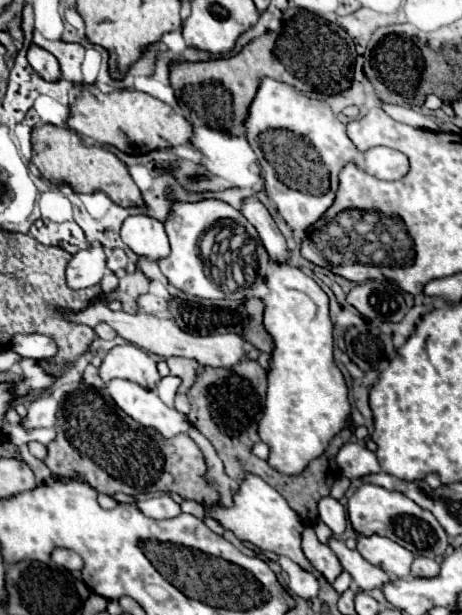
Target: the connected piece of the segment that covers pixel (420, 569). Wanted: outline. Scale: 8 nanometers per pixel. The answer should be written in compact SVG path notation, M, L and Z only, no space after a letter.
M417 556L413 566L411 566L411 574L419 576L419 578L433 578L439 574L439 564L433 558Z

